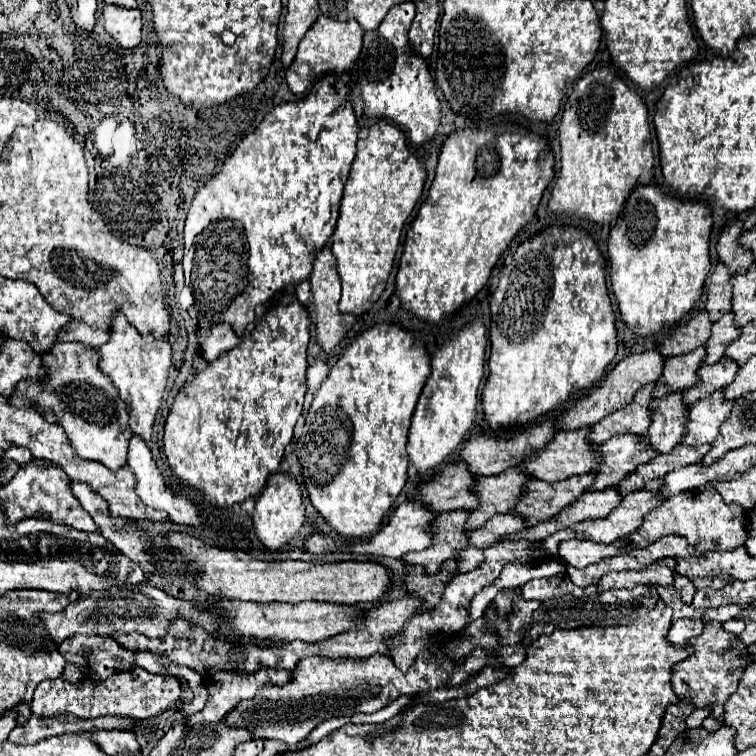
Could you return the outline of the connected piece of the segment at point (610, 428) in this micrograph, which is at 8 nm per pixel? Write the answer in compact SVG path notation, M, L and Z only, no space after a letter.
M654 384L642 386L628 404L596 422L590 428L588 440L600 444L618 434L644 434L644 430L648 430L648 402L652 400L652 390Z

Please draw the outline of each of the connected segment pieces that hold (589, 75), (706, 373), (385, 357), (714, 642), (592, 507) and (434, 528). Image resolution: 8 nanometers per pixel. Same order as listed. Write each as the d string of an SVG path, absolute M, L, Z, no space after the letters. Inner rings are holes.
M608 66L586 72L568 96L562 124L562 168L550 196L550 212L576 212L596 224L614 224L640 174L654 164L648 108L642 96Z
M722 358L720 362L708 366L708 364L702 364L700 370L696 372L698 376L698 382L694 384L696 388L704 388L708 392L714 392L714 390L720 390L724 386L728 386L738 374L738 368L736 364L728 362L728 358Z
M376 324L364 330L338 358L328 378L314 394L304 432L296 446L306 490L314 508L346 538L366 538L378 530L382 518L406 484L406 436L418 396L432 372L426 346L398 324Z
M708 622L704 626L704 632L698 638L694 638L690 642L690 646L694 646L694 654L690 654L686 660L682 660L674 666L672 686L678 696L690 698L696 708L710 706L712 716L722 722L722 716L724 716L722 704L726 702L726 696L736 688L736 684L742 678L742 672L746 670L746 664L748 664L748 660L742 656L742 652L746 650L746 644L742 644L736 638L736 634L722 630L720 622ZM728 648L730 648L730 658L724 660L724 652L728 652Z
M608 488L602 492L588 492L580 496L572 506L564 508L556 518L550 518L550 522L560 522L564 526L570 526L574 522L584 522L590 518L604 518L610 514L618 504L622 496L616 492L616 488Z
M466 510L438 514L430 524L432 546L426 548L424 552L410 552L400 560L404 564L420 564L426 570L426 574L434 574L444 560L456 556L462 548L468 546L466 530L464 530L464 522L468 520L468 514L470 512Z

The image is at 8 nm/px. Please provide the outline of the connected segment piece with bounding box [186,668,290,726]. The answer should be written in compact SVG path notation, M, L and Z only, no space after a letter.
M262 668L254 674L232 674L232 672L218 672L214 674L208 682L206 682L206 688L208 688L208 702L206 706L202 708L202 712L197 712L186 720L188 726L195 726L196 724L216 724L216 722L222 722L226 718L228 712L232 712L238 702L242 700L250 700L256 696L256 690L262 688L262 686L284 686L290 682L290 670L282 670L282 668Z

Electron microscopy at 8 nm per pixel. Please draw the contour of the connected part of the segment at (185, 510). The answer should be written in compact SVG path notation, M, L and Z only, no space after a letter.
M134 436L130 440L130 448L128 448L128 468L136 474L136 480L138 480L138 486L136 486L136 494L140 496L140 500L154 508L154 510L164 510L176 524L184 524L184 526L202 526L204 524L204 518L202 514L198 512L198 508L182 494L178 492L172 492L170 486L166 484L166 478L162 476L160 468L156 466L154 462L154 456L150 452L150 448L146 446L146 442L138 436Z

